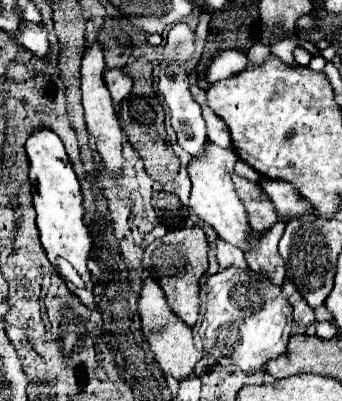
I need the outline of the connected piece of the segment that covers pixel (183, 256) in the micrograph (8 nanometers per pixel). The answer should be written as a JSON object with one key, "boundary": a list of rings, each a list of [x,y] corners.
{"boundary":[[[182,228],[182,230],[172,230],[166,236],[154,240],[142,256],[142,266],[150,272],[150,276],[156,280],[156,284],[162,288],[168,306],[172,312],[184,320],[188,326],[196,324],[198,318],[198,284],[202,274],[208,268],[208,244],[206,236],[200,228]]]}

